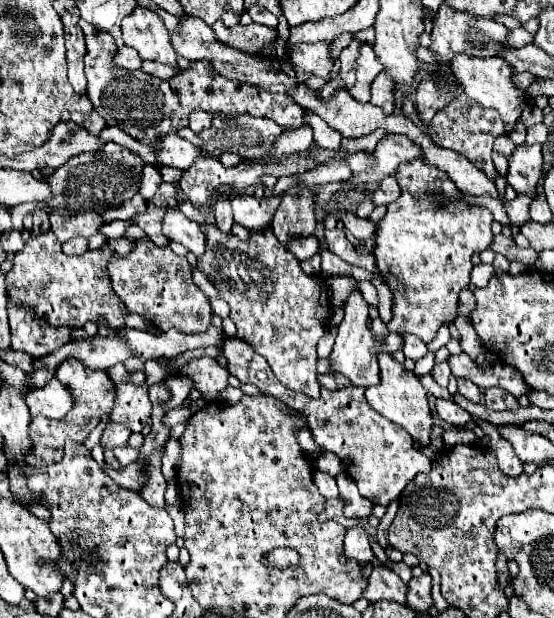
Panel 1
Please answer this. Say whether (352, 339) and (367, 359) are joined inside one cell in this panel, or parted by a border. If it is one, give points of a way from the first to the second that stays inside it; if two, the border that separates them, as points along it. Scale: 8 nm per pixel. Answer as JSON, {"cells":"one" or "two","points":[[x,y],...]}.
{"cells":"one","points":[[356,349]]}

